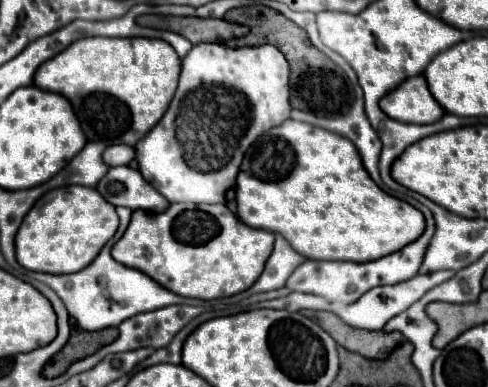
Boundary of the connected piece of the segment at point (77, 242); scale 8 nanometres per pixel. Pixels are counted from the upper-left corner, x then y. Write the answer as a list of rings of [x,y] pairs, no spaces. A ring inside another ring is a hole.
[[[66,186],[46,192],[24,216],[16,234],[16,258],[34,272],[70,274],[86,268],[102,246],[116,234],[118,214],[112,204],[98,196],[96,188]]]

